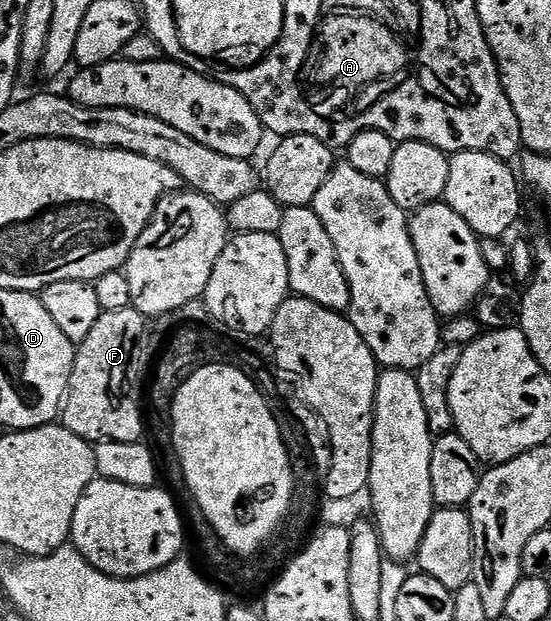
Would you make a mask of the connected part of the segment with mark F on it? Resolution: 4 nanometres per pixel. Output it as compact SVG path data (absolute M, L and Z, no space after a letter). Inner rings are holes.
M134 309L109 310L101 313L98 324L90 328L90 336L79 343L74 368L68 385L68 397L62 407L62 424L79 438L90 443L138 442L145 436L144 418L140 415L140 381L145 381L153 361L152 338L148 335L149 323L143 314Z

